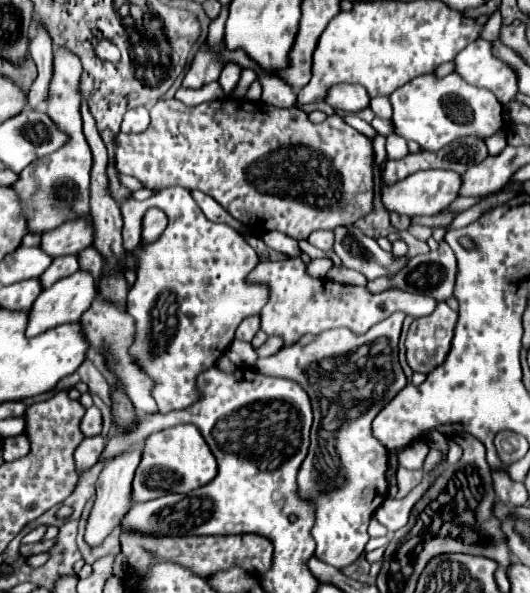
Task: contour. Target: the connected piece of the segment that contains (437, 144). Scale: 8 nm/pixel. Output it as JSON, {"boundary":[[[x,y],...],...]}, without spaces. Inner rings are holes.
{"boundary":[[[434,73],[420,75],[418,79],[398,87],[398,91],[390,95],[390,103],[394,109],[394,133],[398,137],[416,141],[426,151],[438,151],[464,135],[490,137],[506,125],[504,109],[498,99],[486,89],[470,87],[460,75],[454,73],[442,79],[438,79]]]}

